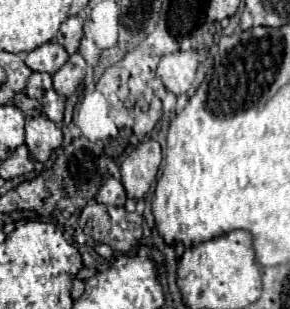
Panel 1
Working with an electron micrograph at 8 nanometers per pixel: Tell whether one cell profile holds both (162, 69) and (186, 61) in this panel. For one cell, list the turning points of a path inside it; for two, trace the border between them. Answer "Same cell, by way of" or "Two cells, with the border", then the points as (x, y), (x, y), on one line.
Same cell, by way of (165, 66)

